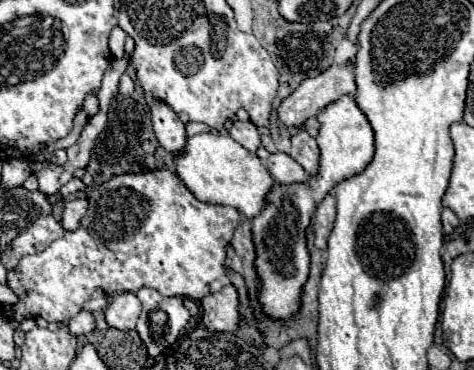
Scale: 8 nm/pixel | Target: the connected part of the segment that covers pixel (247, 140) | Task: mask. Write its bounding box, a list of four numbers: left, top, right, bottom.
[229,121,261,153]

